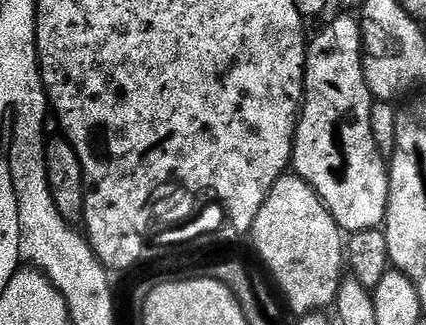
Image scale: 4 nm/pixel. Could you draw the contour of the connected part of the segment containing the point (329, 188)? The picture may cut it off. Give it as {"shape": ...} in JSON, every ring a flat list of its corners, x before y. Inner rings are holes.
{"shape":[[370,89,358,92,354,110,346,110,346,122,352,120,354,124,350,126,354,128,318,126,310,118,298,118,295,123,290,161,293,171,313,187,338,226,348,234,377,229,386,216,390,190,388,166,374,156,379,149,374,138,368,138,371,128,362,128,364,118,370,117,373,103]]}

